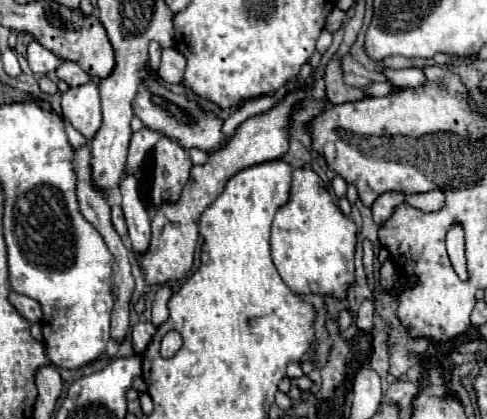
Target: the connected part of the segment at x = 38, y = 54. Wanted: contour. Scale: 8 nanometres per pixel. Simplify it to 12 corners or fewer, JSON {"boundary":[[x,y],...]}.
{"boundary":[[36,40],[26,58],[32,72],[52,74],[62,60]]}

